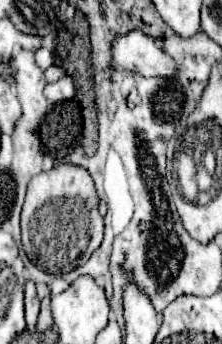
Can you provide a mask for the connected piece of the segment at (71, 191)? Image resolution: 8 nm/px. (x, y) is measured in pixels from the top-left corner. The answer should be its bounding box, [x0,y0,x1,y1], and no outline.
[21,164,103,274]

